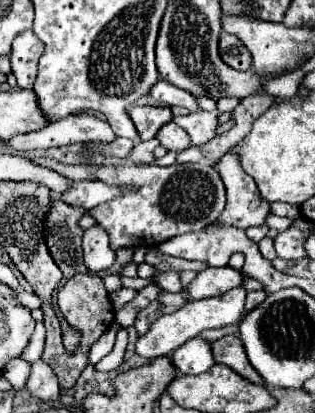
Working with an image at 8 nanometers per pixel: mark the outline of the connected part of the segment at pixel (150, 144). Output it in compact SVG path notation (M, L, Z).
M151 139L151 141L139 141L131 155L129 155L129 161L135 163L135 165L143 165L143 163L153 163L155 157L153 157L153 149L159 145L157 139Z

